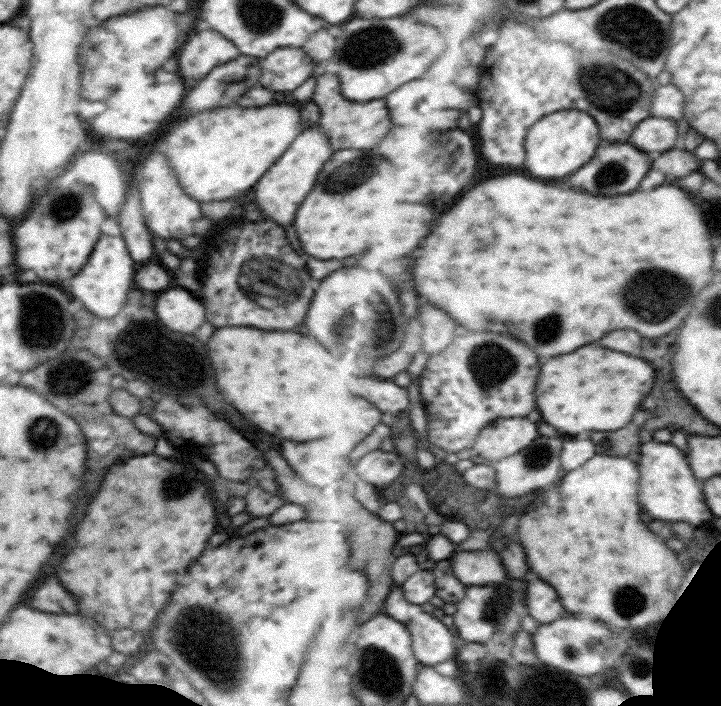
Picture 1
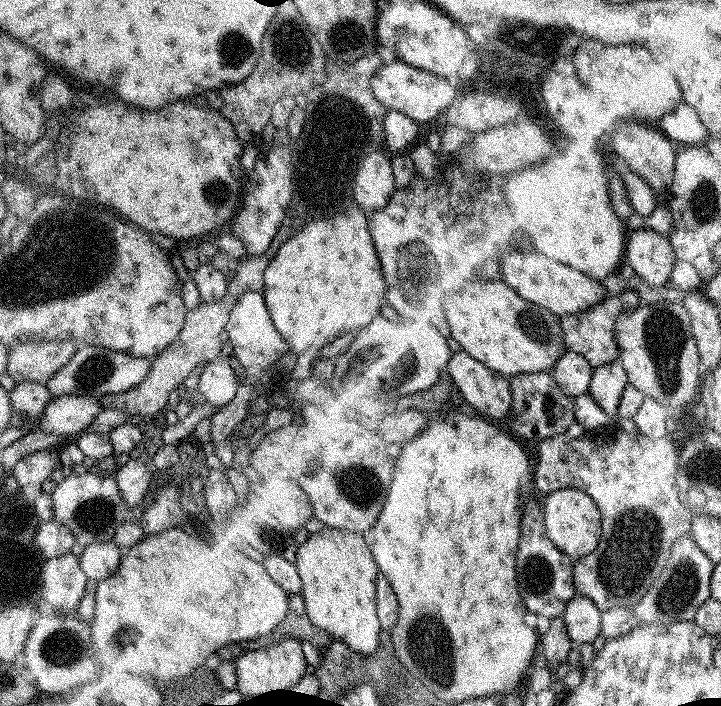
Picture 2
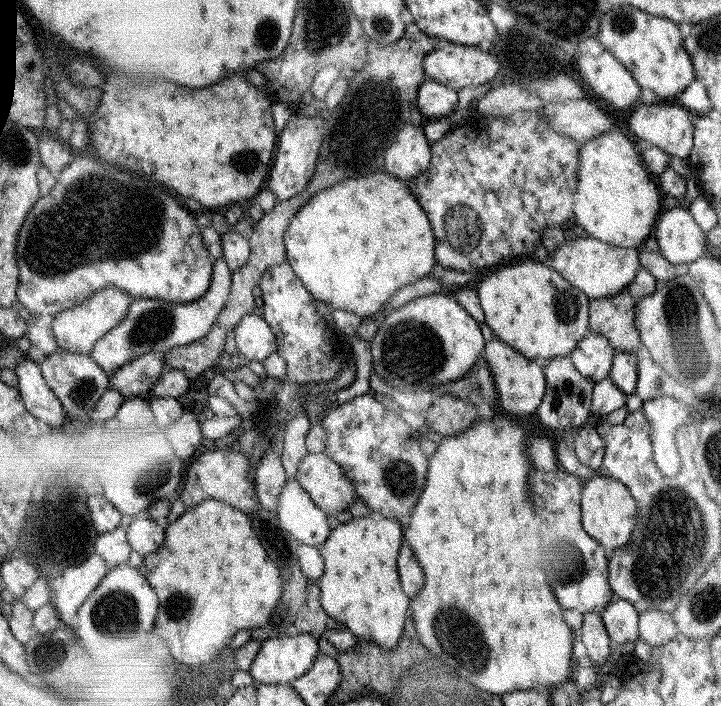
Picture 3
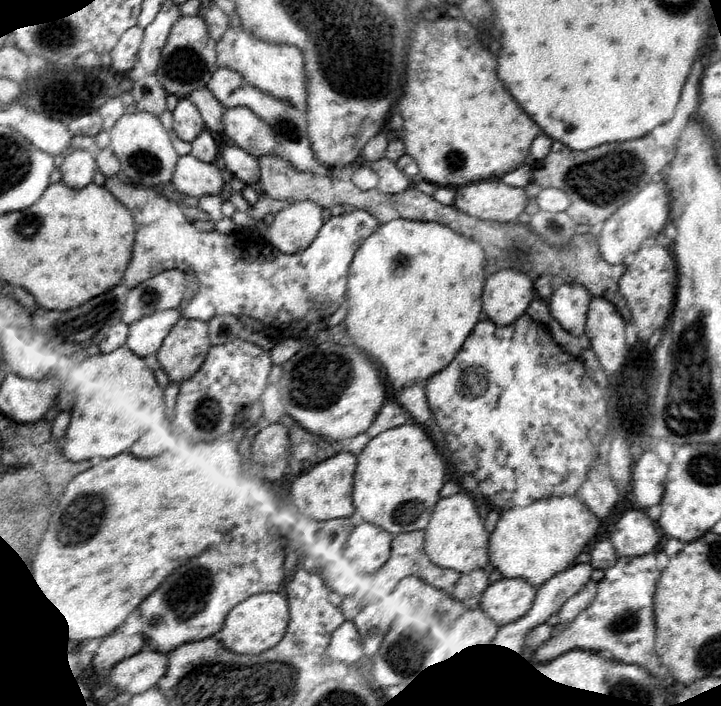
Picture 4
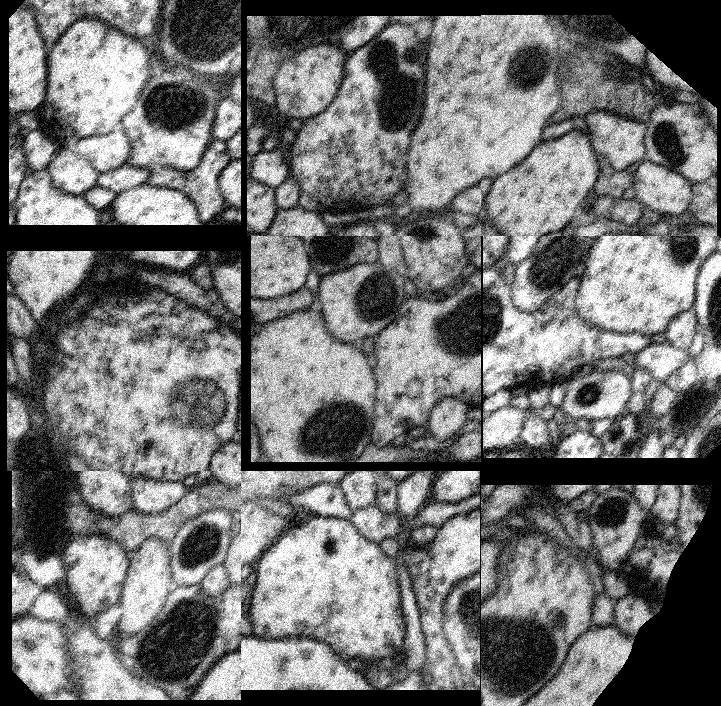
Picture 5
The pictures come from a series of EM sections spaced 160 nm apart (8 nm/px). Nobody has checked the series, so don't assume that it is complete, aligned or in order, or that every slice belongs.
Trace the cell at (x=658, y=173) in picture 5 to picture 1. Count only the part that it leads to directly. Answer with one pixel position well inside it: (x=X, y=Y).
(x=668, y=488)

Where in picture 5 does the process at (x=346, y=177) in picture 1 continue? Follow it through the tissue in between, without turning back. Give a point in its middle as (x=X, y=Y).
(x=266, y=259)

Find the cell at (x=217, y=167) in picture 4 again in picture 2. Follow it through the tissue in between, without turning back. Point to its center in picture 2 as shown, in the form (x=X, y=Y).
(x=134, y=480)

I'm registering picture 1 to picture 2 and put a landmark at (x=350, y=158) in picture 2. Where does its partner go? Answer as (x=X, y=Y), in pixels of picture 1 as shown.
(x=167, y=337)

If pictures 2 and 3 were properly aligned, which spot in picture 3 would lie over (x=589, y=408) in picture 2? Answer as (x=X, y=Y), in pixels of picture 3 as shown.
(x=618, y=385)

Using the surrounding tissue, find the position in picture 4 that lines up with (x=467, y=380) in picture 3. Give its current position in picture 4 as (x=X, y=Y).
(x=315, y=441)

